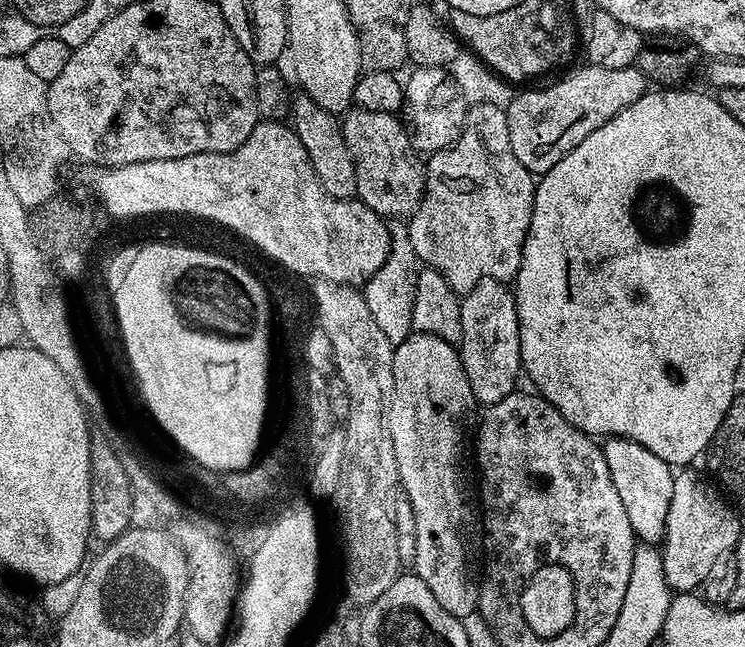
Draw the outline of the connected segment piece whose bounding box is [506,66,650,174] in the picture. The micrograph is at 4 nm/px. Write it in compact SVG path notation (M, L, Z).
M583 67L549 88L528 88L506 104L514 154L518 154L518 162L533 174L551 170L574 150L574 146L578 146L578 142L594 134L598 126L606 126L614 114L626 110L626 106L649 91L649 81L639 67L622 70Z

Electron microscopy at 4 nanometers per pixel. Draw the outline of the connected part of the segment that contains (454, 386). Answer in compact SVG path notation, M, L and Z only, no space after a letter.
M413 331L392 349L392 394L388 401L390 442L398 462L399 487L406 490L414 510L416 549L410 564L414 574L430 586L442 610L458 617L473 615L480 602L478 576L478 516L472 513L464 480L460 477L460 455L464 452L464 419L474 407L461 353L434 334Z

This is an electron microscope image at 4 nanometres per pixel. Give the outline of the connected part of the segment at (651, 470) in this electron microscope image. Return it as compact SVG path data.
M613 435L603 443L604 457L630 517L631 528L643 543L661 543L667 529L670 504L673 500L675 473L654 450L642 446L639 440Z

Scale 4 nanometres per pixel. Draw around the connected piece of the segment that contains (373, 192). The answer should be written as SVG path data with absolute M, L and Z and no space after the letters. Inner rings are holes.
M353 106L343 113L340 125L346 150L350 150L350 158L356 167L356 196L363 200L367 208L375 212L387 214L387 212L405 212L411 214L420 205L420 199L424 196L425 169L415 160L414 149L410 139L409 129L402 123L399 115L390 112L379 112L369 108Z

